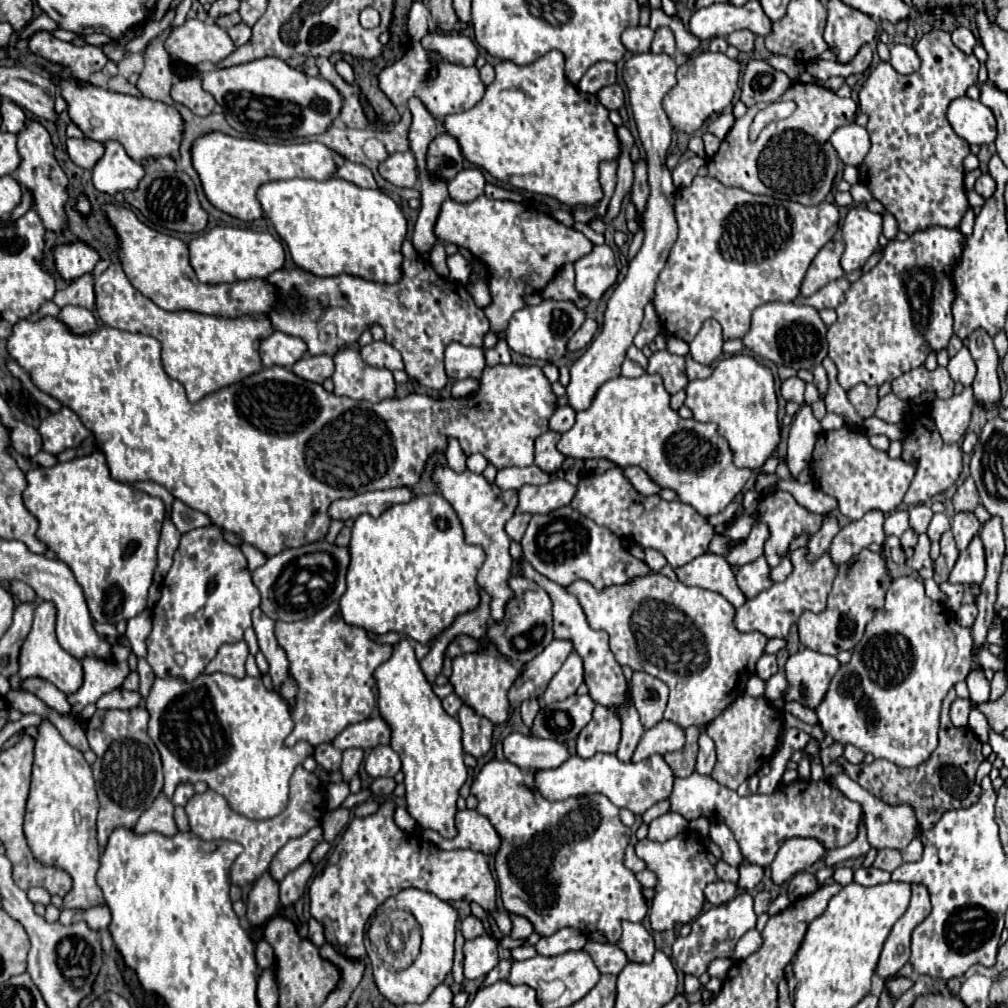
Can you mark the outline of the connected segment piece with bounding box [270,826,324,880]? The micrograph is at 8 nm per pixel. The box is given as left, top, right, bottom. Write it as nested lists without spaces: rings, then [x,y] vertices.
[[[314,826],[308,834],[294,838],[294,840],[288,840],[286,846],[280,848],[278,854],[274,856],[274,860],[270,864],[270,874],[276,880],[282,880],[288,872],[292,872],[302,862],[306,862],[310,852],[314,850],[314,846],[318,846],[322,840],[324,840],[322,826]]]

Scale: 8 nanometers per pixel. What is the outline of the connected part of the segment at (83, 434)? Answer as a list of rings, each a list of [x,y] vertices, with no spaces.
[[[66,406],[42,420],[38,432],[42,436],[42,450],[50,454],[58,454],[66,448],[78,448],[92,434]]]

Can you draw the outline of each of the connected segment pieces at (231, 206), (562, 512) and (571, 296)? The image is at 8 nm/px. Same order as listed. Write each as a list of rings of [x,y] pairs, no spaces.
[[[210,132],[198,138],[192,146],[192,162],[196,172],[200,174],[204,194],[212,202],[212,206],[244,222],[252,222],[264,216],[262,206],[256,198],[256,192],[262,184],[290,178],[328,180],[336,174],[338,168],[336,152],[320,142],[282,146],[248,138],[232,138],[222,132]]]
[[[572,506],[558,508],[556,512],[548,512],[544,516],[532,516],[520,544],[524,550],[524,560],[530,562],[536,572],[560,586],[586,580],[594,588],[604,590],[650,574],[644,560],[638,560],[624,550],[620,546],[620,538],[610,528],[598,526],[594,520],[580,516],[580,512],[576,512]]]
[[[566,264],[558,272],[558,276],[540,292],[540,296],[550,298],[550,300],[572,300],[578,308],[586,308],[590,304],[590,300],[580,296],[580,292],[576,292],[574,282],[574,266],[573,264]]]

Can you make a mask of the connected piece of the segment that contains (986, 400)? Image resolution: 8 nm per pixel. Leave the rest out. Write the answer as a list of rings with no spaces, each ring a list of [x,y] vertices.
[[[974,330],[968,338],[968,350],[978,366],[974,378],[974,398],[986,408],[994,408],[1000,400],[1000,380],[998,380],[998,354],[992,344],[992,336],[984,330]]]

